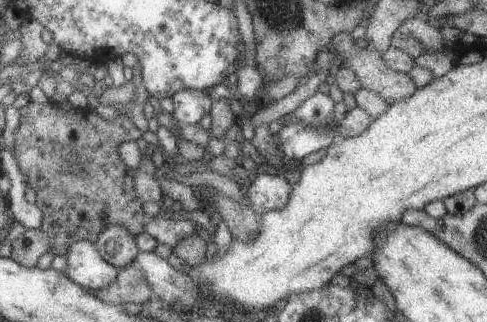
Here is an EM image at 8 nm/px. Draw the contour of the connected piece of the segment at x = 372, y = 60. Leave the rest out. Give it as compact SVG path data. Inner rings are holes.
M341 32L331 38L330 44L334 47L334 53L338 54L342 59L342 62L339 65L348 67L348 69L354 73L361 88L368 89L368 91L380 95L387 105L402 101L402 99L410 97L410 95L416 91L417 87L412 83L407 73L396 72L389 69L384 64L384 61L382 61L380 53L364 47L359 47L357 41L358 40L353 39L350 32Z

